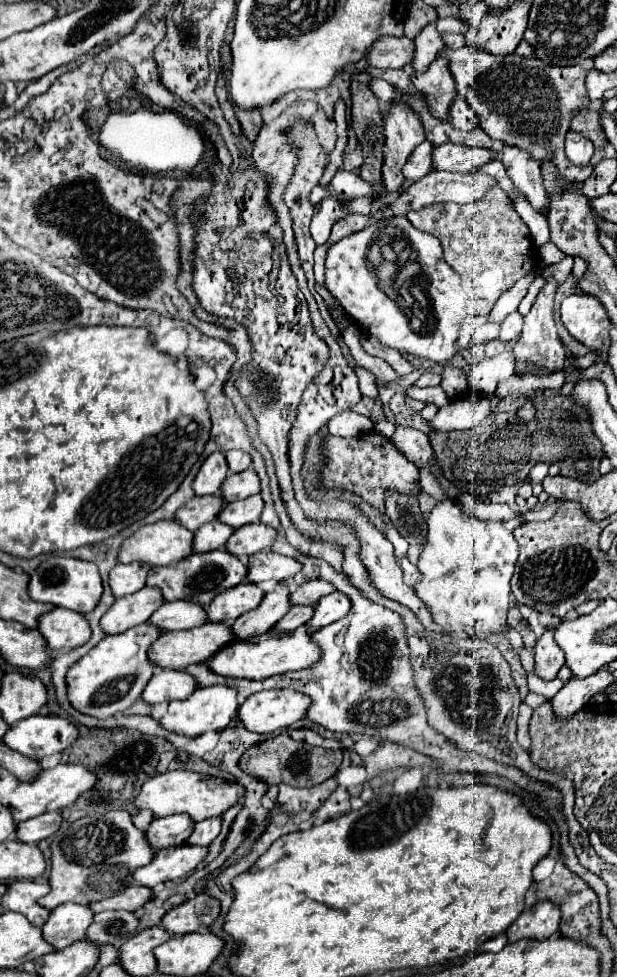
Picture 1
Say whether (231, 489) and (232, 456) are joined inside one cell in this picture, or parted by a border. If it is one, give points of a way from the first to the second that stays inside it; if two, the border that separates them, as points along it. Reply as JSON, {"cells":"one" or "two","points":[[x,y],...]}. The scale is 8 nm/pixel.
{"cells":"two","points":[[229,473],[242,473],[243,471],[246,471],[248,468],[251,467]]}

